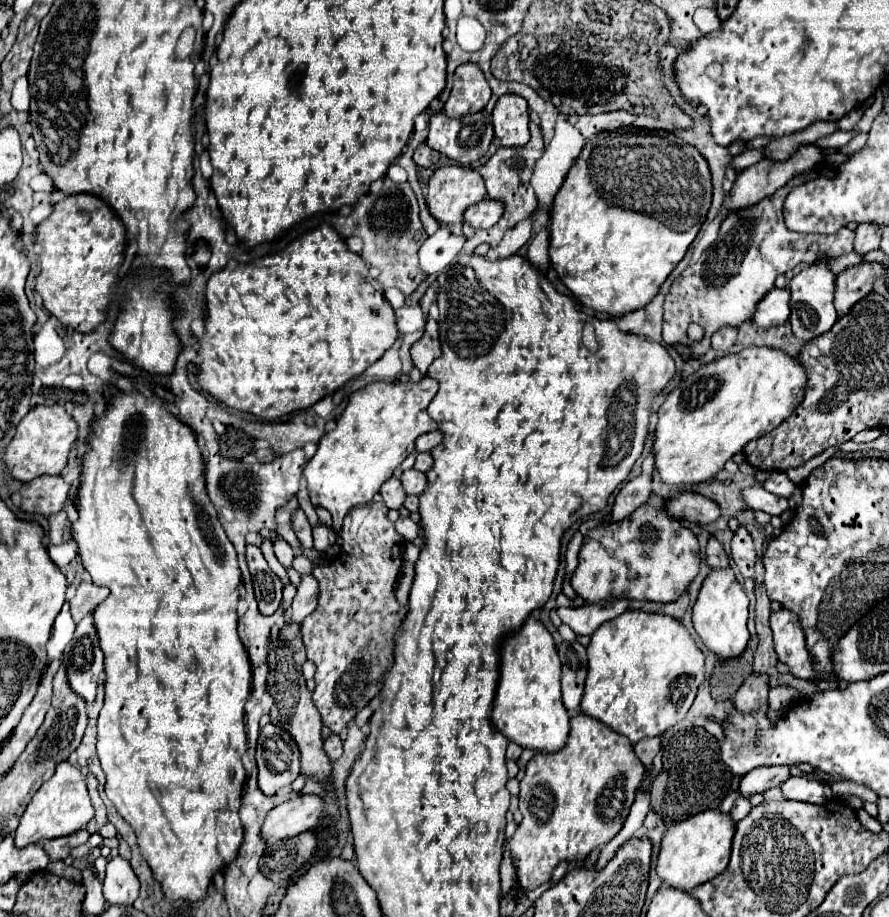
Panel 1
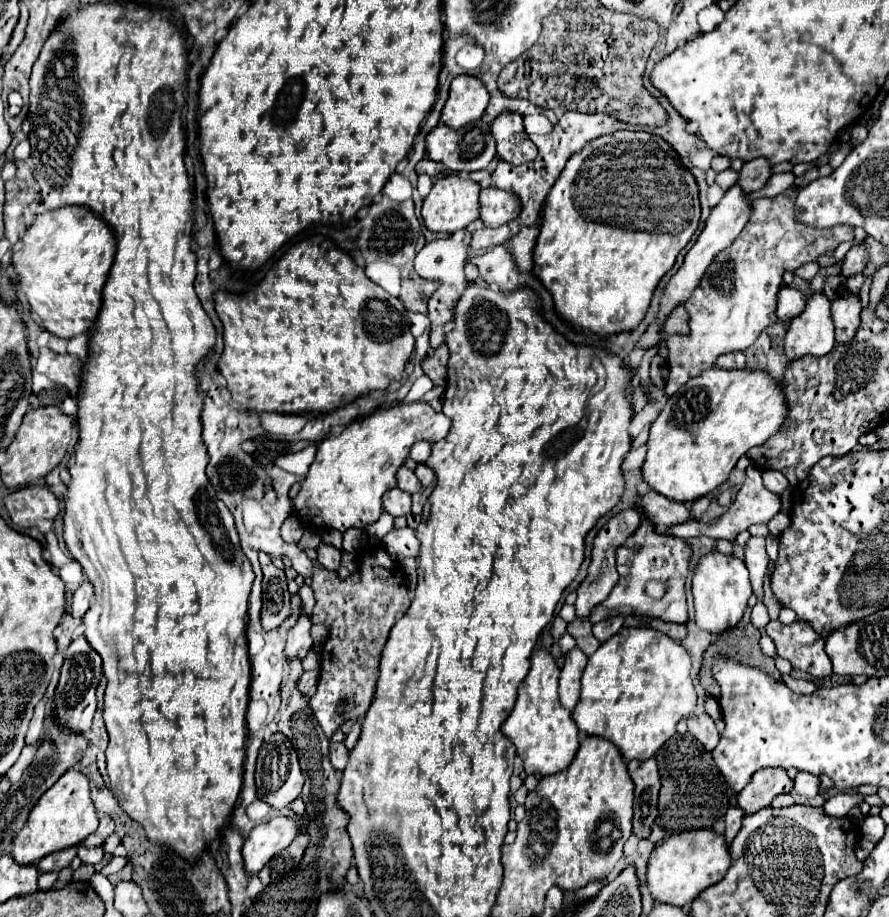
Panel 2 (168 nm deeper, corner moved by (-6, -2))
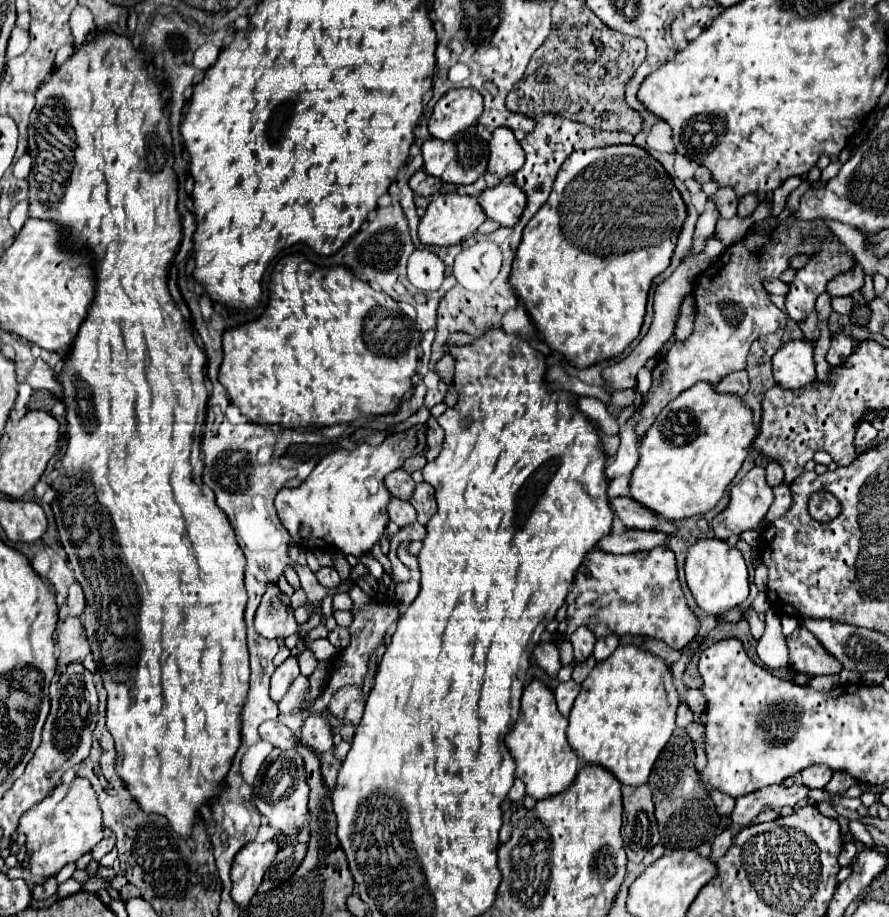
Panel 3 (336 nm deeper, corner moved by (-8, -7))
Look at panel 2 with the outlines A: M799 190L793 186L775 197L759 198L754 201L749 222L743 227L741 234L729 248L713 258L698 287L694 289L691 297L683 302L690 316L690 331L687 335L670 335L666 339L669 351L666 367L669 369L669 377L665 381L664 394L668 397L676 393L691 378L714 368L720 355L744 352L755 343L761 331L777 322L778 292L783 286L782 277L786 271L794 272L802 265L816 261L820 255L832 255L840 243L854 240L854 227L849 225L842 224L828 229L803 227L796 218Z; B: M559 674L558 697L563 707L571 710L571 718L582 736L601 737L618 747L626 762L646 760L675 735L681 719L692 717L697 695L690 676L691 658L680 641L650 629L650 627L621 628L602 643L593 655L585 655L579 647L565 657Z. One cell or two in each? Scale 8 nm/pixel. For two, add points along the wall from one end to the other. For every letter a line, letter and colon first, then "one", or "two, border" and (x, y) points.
A: one
B: two, border (588, 656), (580, 678), (579, 695), (576, 705), (572, 710)

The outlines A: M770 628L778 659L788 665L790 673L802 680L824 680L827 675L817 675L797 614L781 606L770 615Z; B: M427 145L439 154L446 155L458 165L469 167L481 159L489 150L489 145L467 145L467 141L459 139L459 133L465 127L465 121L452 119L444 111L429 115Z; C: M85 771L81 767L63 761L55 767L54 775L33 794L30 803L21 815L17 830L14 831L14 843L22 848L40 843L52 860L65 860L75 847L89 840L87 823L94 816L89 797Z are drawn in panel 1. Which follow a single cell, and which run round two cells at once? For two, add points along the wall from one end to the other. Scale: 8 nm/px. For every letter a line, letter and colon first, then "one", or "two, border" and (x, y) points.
A: one
B: one
C: two, border (85, 828), (79, 828), (73, 833), (65, 834), (61, 837), (42, 839), (39, 842)

